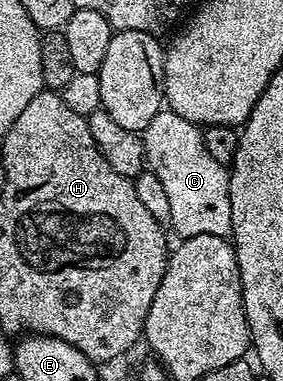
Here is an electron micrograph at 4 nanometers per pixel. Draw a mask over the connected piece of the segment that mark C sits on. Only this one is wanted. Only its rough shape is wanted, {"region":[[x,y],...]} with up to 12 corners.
{"region":[[160,109],[141,134],[170,230],[228,238],[228,168],[199,124]]}

